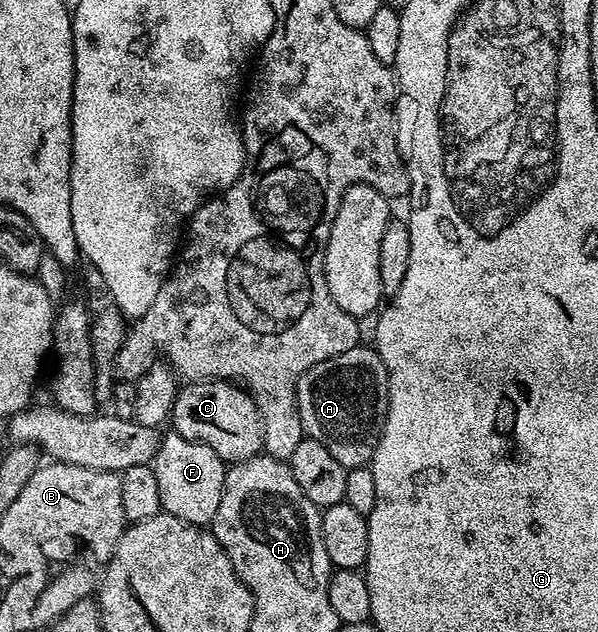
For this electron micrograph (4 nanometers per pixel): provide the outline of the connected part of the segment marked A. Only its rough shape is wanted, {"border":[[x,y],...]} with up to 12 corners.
{"border":[[360,345],[299,378],[304,432],[366,468],[387,416],[387,370]]}

